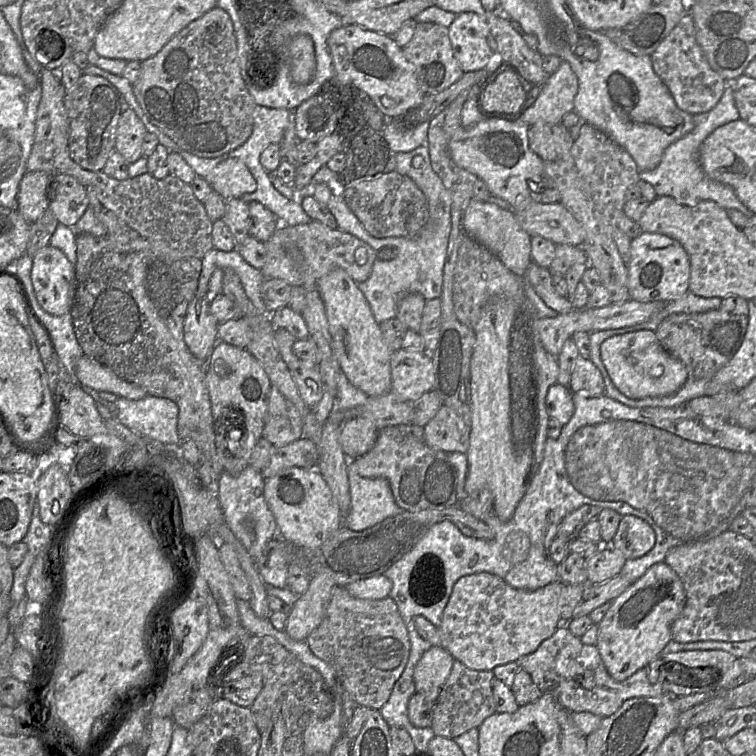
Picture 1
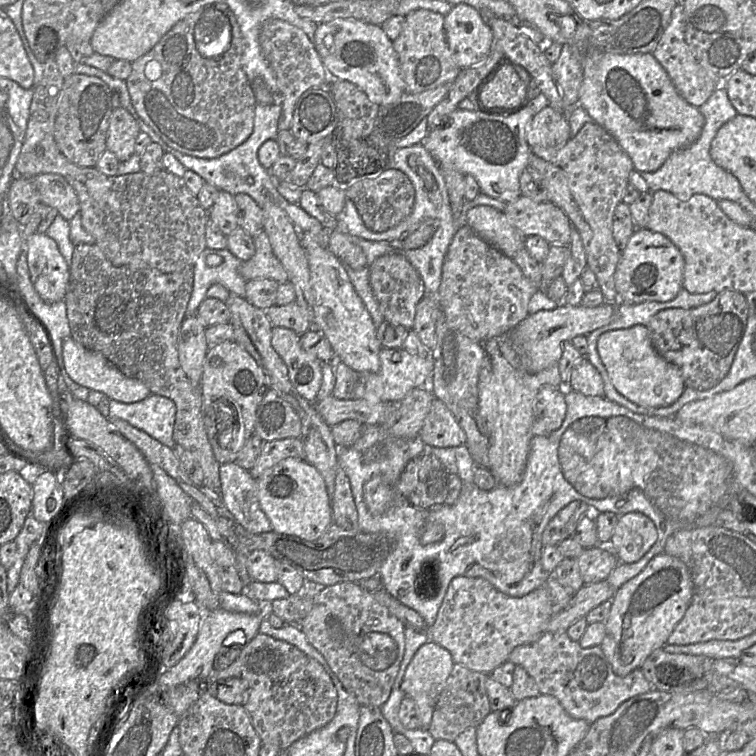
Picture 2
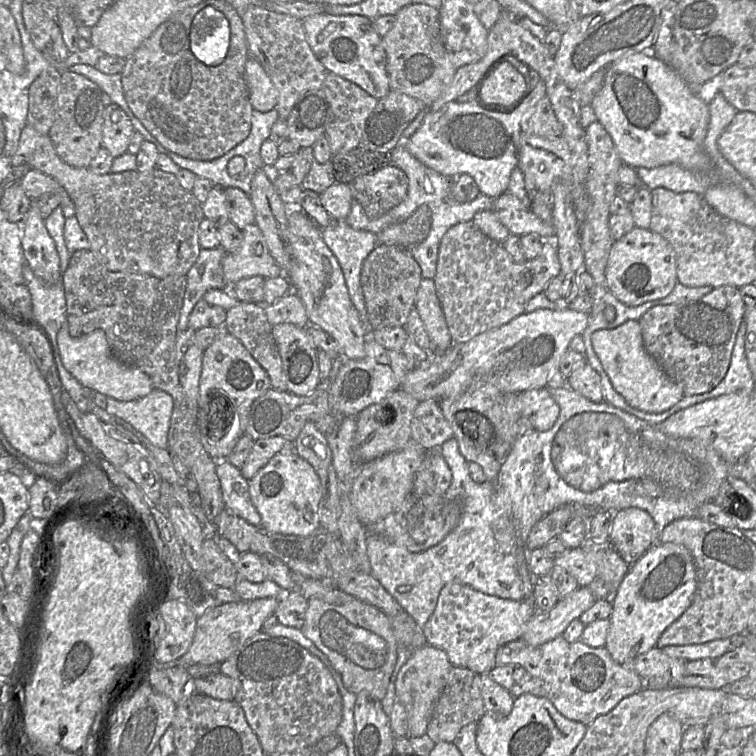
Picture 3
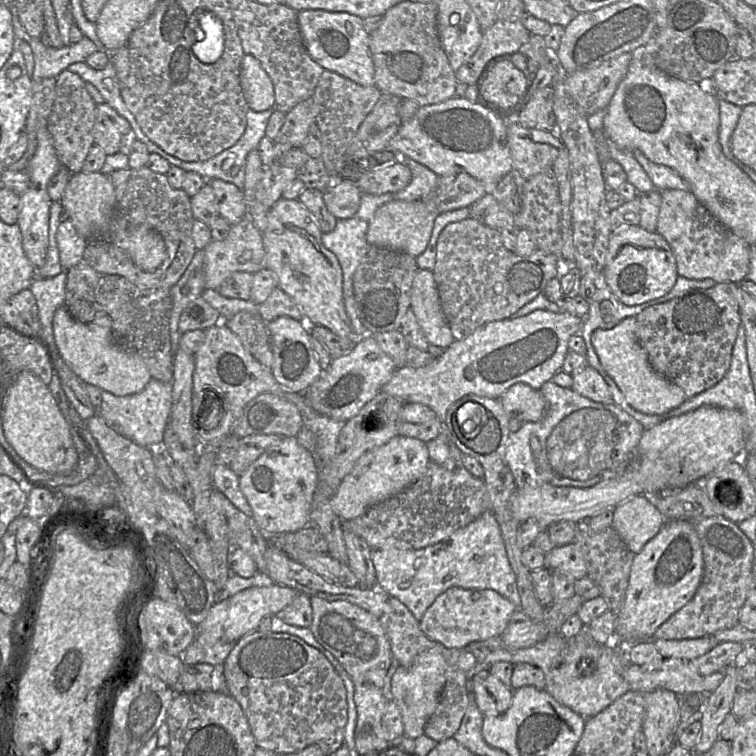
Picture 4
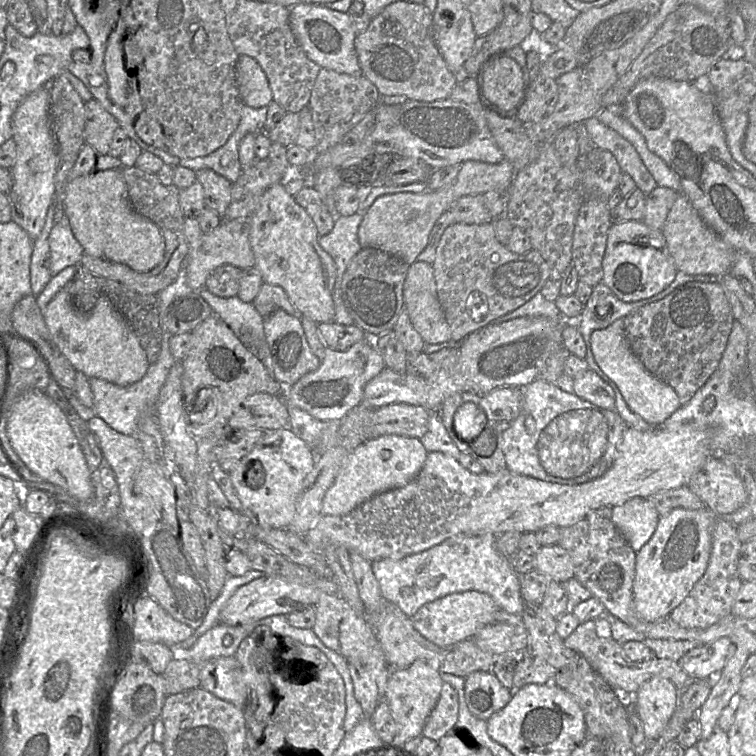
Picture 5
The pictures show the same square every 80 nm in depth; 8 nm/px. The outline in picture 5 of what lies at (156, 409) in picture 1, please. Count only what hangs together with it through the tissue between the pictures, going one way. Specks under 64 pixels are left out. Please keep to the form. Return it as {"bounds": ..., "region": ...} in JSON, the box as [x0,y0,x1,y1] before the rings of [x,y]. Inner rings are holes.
{"bounds":[89,330,176,436],"region":[[[163,330],[161,351],[158,359],[149,364],[143,378],[128,386],[119,386],[99,378],[89,378],[94,396],[93,411],[116,431],[130,436],[136,436],[138,418],[141,412],[149,406],[154,406],[160,390],[165,383],[170,368],[176,362],[169,349],[169,335]]]}

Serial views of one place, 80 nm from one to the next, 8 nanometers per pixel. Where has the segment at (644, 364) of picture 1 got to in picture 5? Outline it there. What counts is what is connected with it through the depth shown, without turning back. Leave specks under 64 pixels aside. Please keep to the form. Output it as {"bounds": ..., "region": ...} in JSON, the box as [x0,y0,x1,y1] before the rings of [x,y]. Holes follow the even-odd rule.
{"bounds":[590,318,681,425],"region":[[[624,318],[605,329],[597,329],[590,337],[591,350],[600,369],[617,385],[629,408],[652,425],[660,425],[681,407],[675,390],[651,374],[630,349]]]}

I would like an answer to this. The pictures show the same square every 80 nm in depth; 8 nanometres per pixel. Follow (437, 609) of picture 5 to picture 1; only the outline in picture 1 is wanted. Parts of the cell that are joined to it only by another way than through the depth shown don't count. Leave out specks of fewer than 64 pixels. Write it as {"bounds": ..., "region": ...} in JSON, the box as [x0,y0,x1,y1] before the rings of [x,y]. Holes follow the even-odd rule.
{"bounds":[438,572,564,671],"region":[[[481,572],[462,576],[455,583],[438,627],[441,646],[454,659],[466,667],[478,671],[492,671],[499,665],[515,662],[524,655],[534,652],[539,645],[551,637],[564,623],[559,611],[559,597],[563,587],[560,580],[536,590],[520,590],[511,587],[500,577]]]}

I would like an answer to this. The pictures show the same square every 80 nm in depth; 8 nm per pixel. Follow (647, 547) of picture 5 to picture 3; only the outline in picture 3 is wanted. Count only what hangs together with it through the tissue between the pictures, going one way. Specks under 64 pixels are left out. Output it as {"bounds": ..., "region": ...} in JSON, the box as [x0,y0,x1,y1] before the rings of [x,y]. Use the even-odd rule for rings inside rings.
{"bounds":[604,543,696,667],"region":[[[674,543],[651,546],[630,566],[613,599],[604,647],[615,662],[634,667],[634,660],[655,647],[662,633],[691,605],[696,590],[696,571],[689,550]]]}

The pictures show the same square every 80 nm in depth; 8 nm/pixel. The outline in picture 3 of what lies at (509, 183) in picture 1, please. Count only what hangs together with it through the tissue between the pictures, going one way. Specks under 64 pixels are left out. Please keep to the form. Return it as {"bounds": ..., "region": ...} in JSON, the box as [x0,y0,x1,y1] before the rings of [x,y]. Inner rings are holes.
{"bounds":[399,80,546,198],"region":[[[539,80],[522,104],[510,114],[487,111],[480,103],[457,101],[449,102],[438,111],[428,109],[421,126],[410,138],[401,137],[399,145],[403,145],[425,166],[450,180],[461,174],[470,175],[480,193],[496,198],[507,192],[510,175],[518,164],[522,117],[544,96],[546,86]]]}

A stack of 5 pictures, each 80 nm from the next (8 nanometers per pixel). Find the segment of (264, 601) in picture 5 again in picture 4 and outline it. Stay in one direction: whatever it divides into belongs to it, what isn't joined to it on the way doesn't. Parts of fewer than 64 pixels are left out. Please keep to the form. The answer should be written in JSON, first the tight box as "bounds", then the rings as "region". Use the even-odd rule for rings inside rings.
{"bounds":[196,583,299,645],"region":[[[273,583],[266,587],[251,587],[221,600],[210,609],[205,620],[196,627],[196,641],[213,645],[218,642],[238,642],[246,634],[256,631],[261,621],[277,615],[288,606],[299,593],[287,586]]]}

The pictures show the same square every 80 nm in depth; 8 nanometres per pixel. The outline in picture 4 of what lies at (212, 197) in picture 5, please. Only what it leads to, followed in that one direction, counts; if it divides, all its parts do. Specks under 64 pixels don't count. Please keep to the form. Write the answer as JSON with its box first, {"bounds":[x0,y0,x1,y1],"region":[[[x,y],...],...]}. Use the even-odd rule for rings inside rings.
{"bounds":[207,179,247,226],"region":[[[220,179],[207,180],[215,194],[219,215],[231,226],[247,217],[243,191],[237,186]]]}

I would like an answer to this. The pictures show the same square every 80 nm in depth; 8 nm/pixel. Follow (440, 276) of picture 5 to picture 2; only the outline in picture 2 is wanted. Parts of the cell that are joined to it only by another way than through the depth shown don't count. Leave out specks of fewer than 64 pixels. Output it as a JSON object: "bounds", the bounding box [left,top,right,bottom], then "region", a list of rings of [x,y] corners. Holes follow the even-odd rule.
{"bounds":[436,225,567,343],"region":[[[463,225],[449,244],[436,294],[448,326],[481,343],[493,337],[504,337],[527,317],[532,295],[546,290],[553,279],[562,275],[567,257],[567,246],[550,245],[548,255],[541,263],[541,282],[535,283],[522,273],[513,259],[490,245],[468,225]]]}

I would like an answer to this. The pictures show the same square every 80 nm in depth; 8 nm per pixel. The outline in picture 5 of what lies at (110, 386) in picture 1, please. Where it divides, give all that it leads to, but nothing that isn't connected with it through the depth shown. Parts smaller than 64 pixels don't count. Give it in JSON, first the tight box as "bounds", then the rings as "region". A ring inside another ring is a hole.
{"bounds":[43,283,149,386],"region":[[[68,283],[47,304],[43,318],[61,353],[76,371],[88,378],[128,386],[146,374],[149,367],[146,353],[125,318],[107,296],[99,297],[93,309],[83,313],[73,304]]]}

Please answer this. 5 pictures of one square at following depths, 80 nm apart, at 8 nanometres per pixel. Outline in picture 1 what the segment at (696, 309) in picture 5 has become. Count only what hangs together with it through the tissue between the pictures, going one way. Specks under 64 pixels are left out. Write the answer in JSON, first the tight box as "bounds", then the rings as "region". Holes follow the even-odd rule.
{"bounds":[655,296,749,379],"region":[[[739,296],[722,299],[716,310],[693,314],[671,314],[655,330],[661,346],[686,367],[687,379],[712,379],[737,352],[749,322],[748,300]]]}

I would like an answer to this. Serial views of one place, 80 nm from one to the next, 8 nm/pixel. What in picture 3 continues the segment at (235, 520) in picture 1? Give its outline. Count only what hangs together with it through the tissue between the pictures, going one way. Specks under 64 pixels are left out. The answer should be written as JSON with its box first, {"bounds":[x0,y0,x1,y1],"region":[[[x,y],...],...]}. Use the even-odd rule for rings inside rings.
{"bounds":[216,461,261,526],"region":[[[217,461],[216,473],[220,481],[225,508],[254,526],[261,526],[261,516],[252,503],[249,482],[239,468],[229,461]]]}

